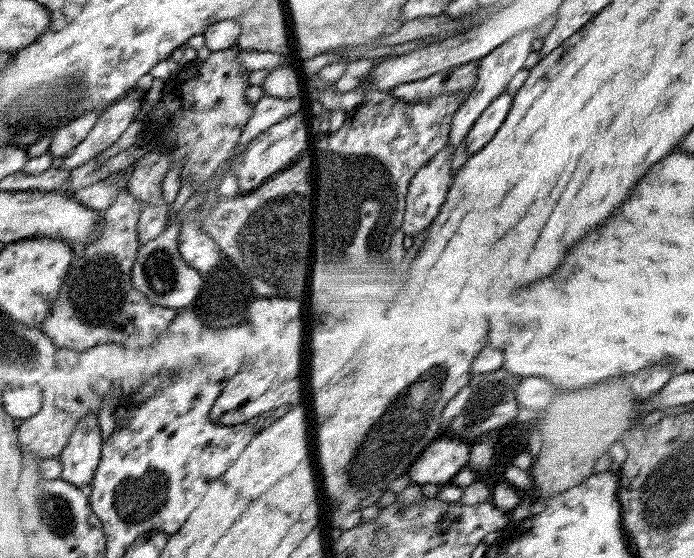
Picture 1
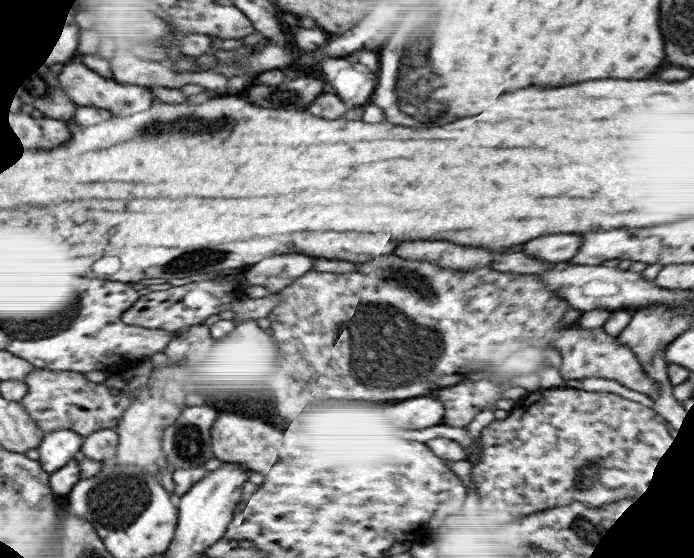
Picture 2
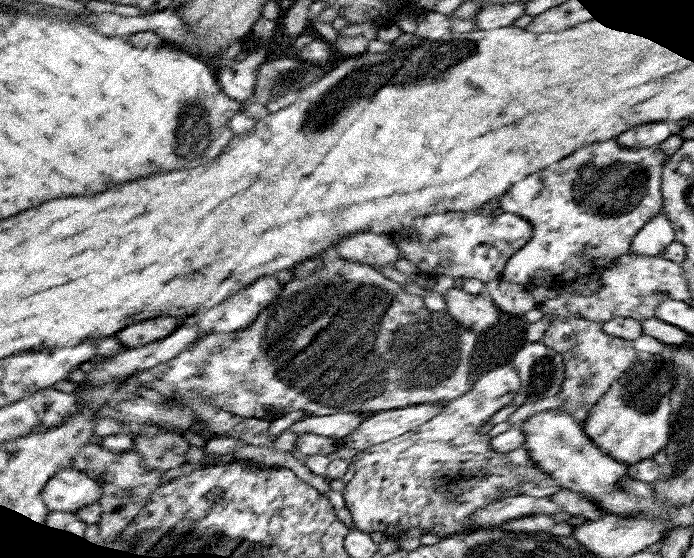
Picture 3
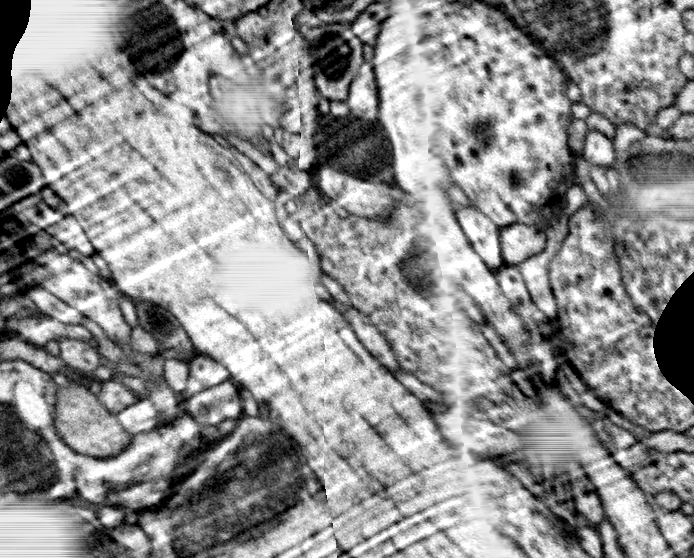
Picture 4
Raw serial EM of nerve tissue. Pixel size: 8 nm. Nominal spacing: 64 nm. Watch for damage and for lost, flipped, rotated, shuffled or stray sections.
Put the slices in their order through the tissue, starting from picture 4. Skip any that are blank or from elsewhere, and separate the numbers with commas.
4, 2, 3, 1

